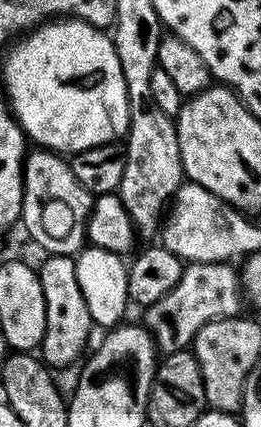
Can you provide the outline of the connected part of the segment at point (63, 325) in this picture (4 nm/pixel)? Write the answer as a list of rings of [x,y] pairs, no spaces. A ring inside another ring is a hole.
[[[47,255],[45,259],[36,268],[40,278],[40,290],[44,290],[46,307],[46,329],[40,345],[40,356],[51,369],[57,370],[87,351],[90,328],[93,329],[95,323],[92,314],[88,314],[88,305],[84,302],[84,293],[80,291],[80,282],[76,282],[74,256]]]

